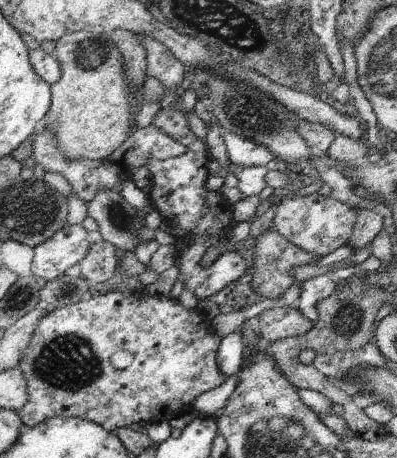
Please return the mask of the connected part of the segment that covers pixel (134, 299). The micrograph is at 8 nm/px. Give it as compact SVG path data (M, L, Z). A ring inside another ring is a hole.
M110 292L55 309L38 320L17 365L28 388L27 404L18 414L25 427L52 416L78 416L111 432L136 422L148 425L154 420L169 419L193 410L196 396L224 384L227 377L218 365L221 341L208 317L188 310L168 295Z

